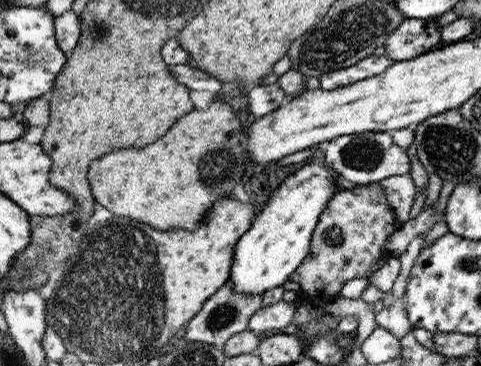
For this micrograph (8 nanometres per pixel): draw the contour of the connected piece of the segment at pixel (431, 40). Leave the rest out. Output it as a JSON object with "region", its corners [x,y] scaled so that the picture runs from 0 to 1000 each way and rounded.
{"region":[[[842,49],[813,90],[798,128],[819,169],[852,164],[913,128],[917,77],[909,52]]]}

